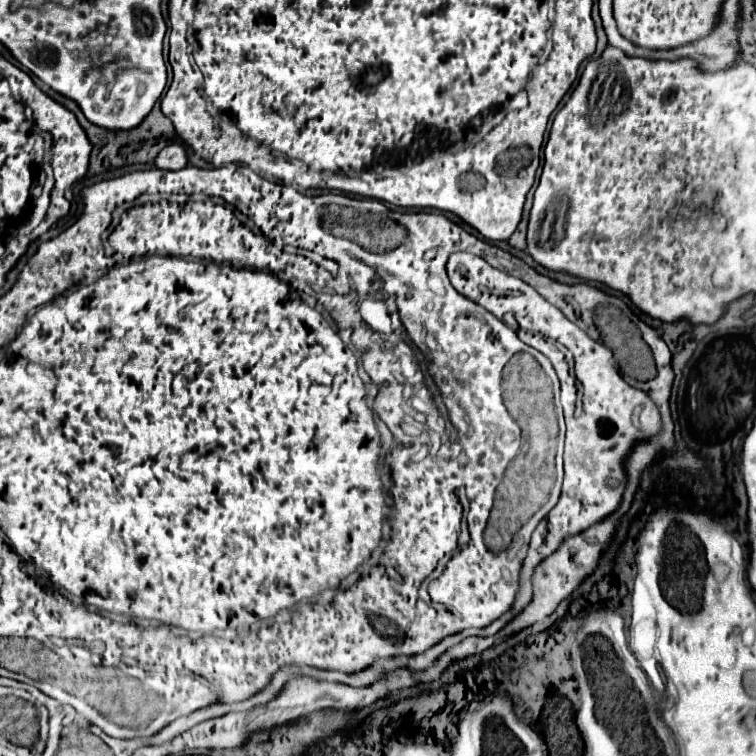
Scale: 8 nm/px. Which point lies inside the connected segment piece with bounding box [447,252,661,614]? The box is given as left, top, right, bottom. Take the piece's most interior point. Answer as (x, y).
(600, 449)

